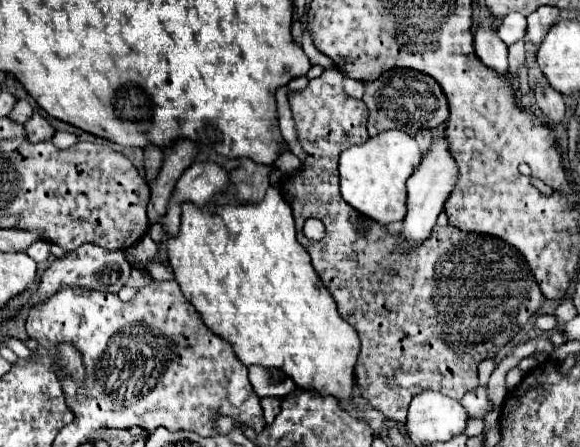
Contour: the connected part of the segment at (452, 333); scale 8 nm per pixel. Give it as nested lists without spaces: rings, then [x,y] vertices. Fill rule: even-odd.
[[[324,69],[308,87],[290,95],[290,107],[298,139],[308,153],[306,163],[296,175],[288,177],[280,191],[290,203],[296,221],[298,241],[312,257],[312,265],[326,289],[332,293],[342,319],[346,319],[360,335],[362,349],[356,363],[356,385],[360,395],[388,419],[406,423],[408,405],[414,395],[424,389],[440,391],[452,399],[462,399],[464,393],[478,387],[478,363],[496,357],[498,351],[542,309],[542,295],[524,257],[506,241],[482,233],[464,233],[454,225],[436,225],[430,237],[412,249],[402,249],[400,235],[390,235],[384,225],[358,213],[340,195],[338,157],[344,149],[360,145],[368,139],[366,119],[368,109],[362,101],[344,93],[344,75],[338,69]],[[316,217],[324,223],[326,235],[322,241],[310,241],[302,233],[306,219]]]

